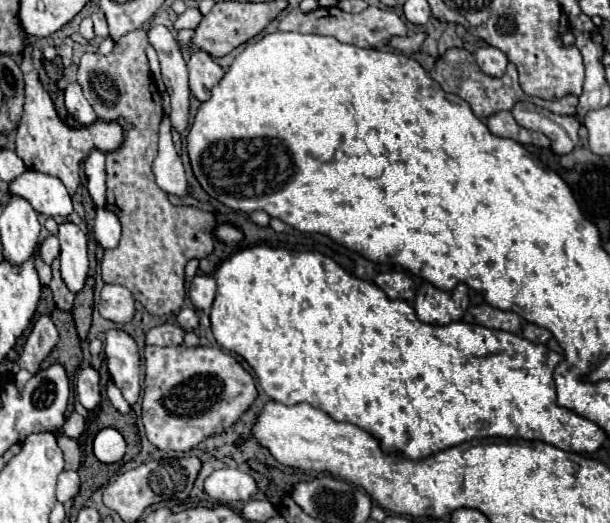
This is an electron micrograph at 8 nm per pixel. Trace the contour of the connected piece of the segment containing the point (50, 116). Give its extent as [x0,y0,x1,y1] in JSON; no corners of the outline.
[16,49,122,195]

